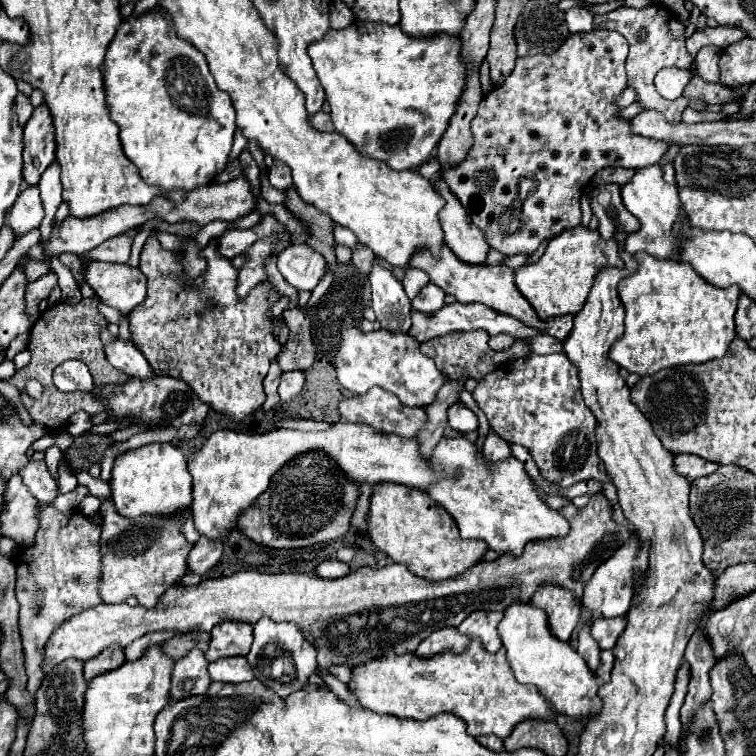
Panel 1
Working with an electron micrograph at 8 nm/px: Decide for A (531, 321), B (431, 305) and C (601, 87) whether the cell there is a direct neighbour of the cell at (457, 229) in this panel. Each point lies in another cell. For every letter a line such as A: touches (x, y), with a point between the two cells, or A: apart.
A: touches (461, 259)
B: apart
C: touches (465, 211)

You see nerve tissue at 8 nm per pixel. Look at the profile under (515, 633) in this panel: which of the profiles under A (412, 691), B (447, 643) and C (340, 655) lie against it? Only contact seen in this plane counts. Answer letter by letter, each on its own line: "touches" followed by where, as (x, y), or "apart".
A: touches (527, 683)
B: apart
C: touches (514, 603)

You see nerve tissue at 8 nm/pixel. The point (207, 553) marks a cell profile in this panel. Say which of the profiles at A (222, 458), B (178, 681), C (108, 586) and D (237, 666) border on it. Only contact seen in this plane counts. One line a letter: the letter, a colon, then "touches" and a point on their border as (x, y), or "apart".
A: touches (211, 539)
B: apart
C: touches (186, 558)
D: apart

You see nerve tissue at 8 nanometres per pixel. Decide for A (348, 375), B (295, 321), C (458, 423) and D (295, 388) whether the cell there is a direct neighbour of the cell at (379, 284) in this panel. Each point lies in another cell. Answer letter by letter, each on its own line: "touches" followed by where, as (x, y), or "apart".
A: touches (394, 332)
B: apart
C: apart
D: apart

